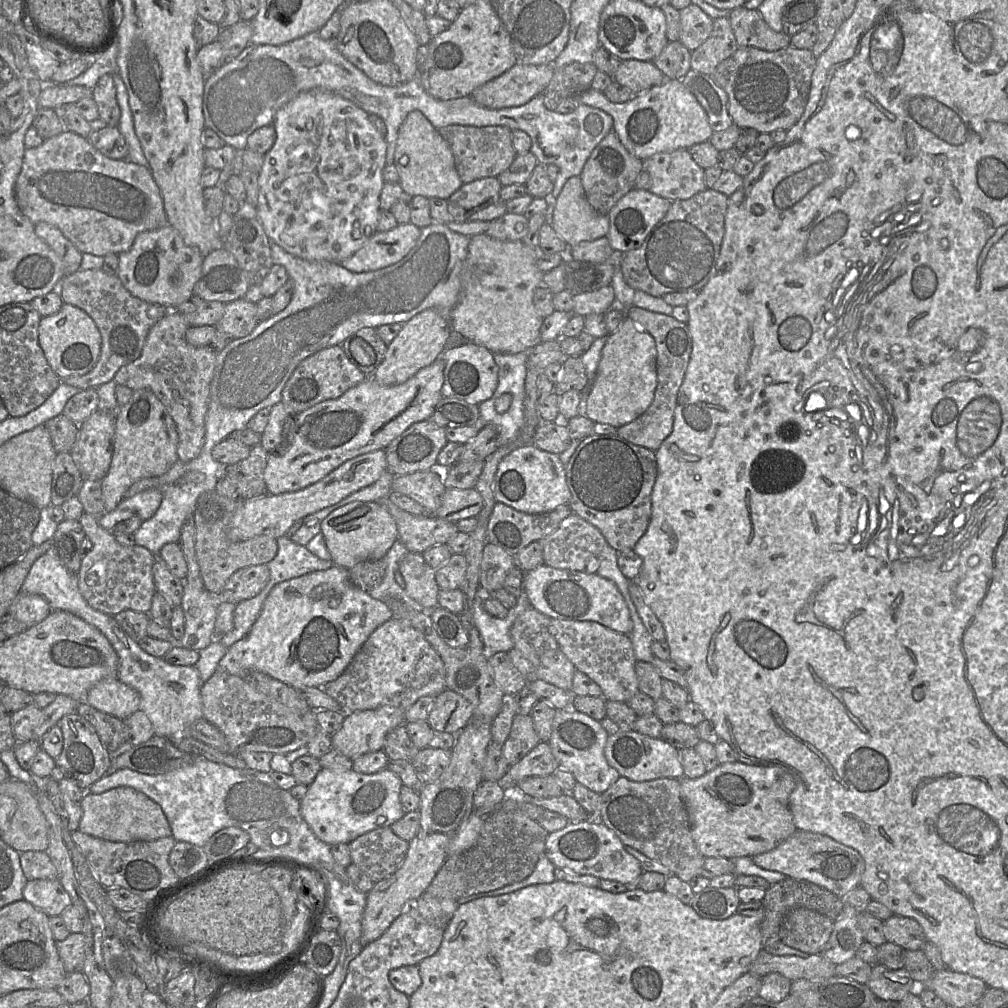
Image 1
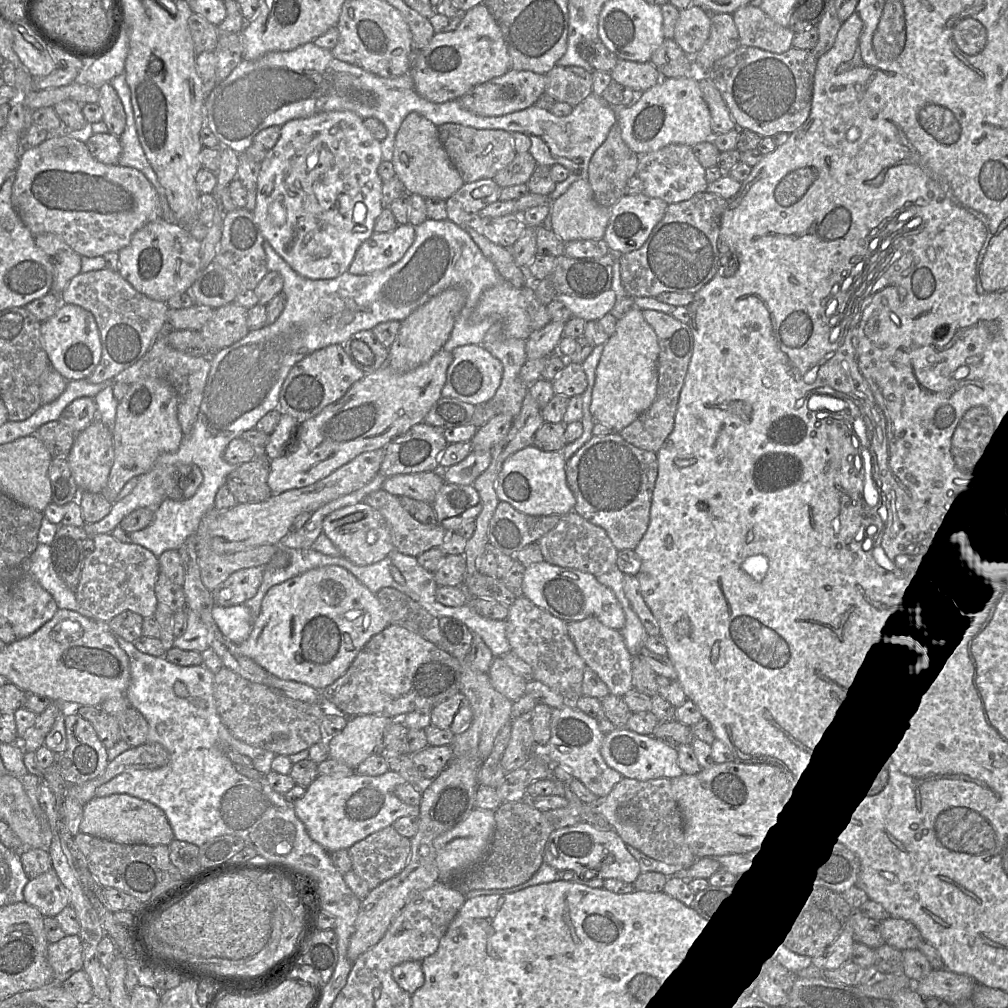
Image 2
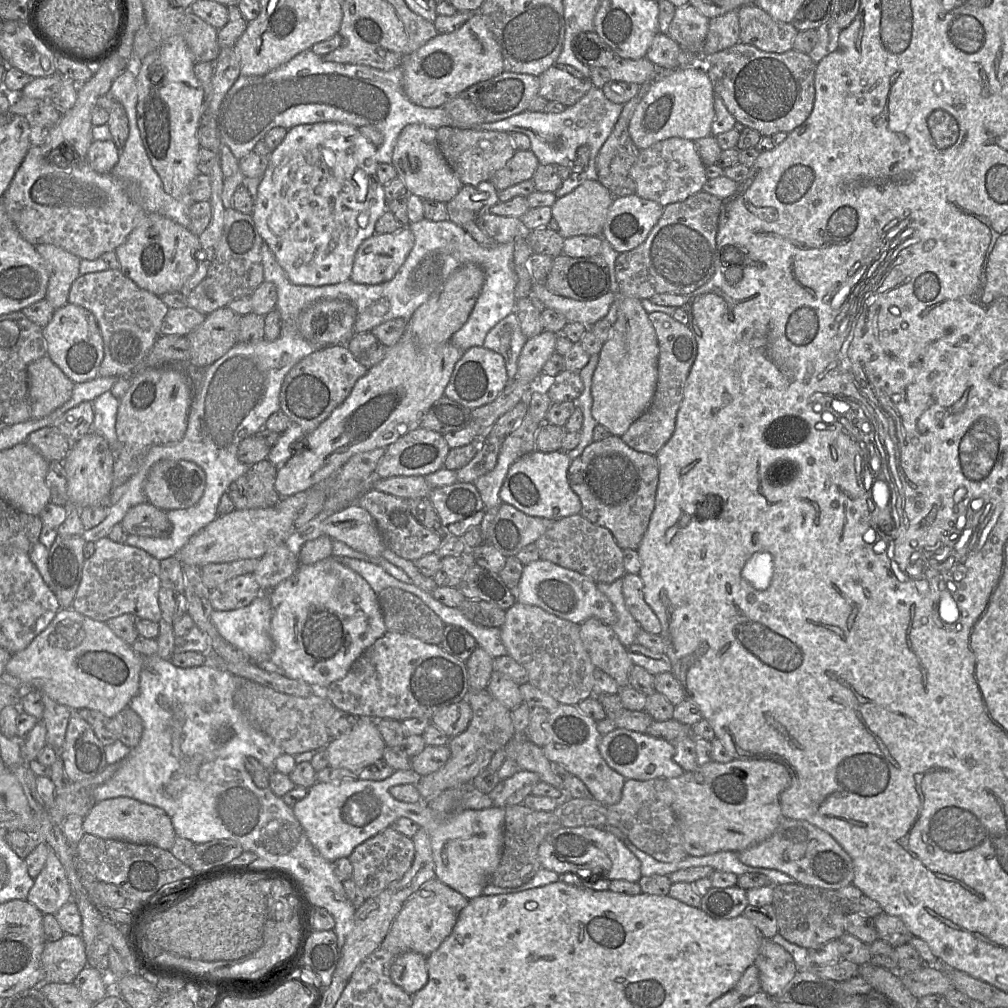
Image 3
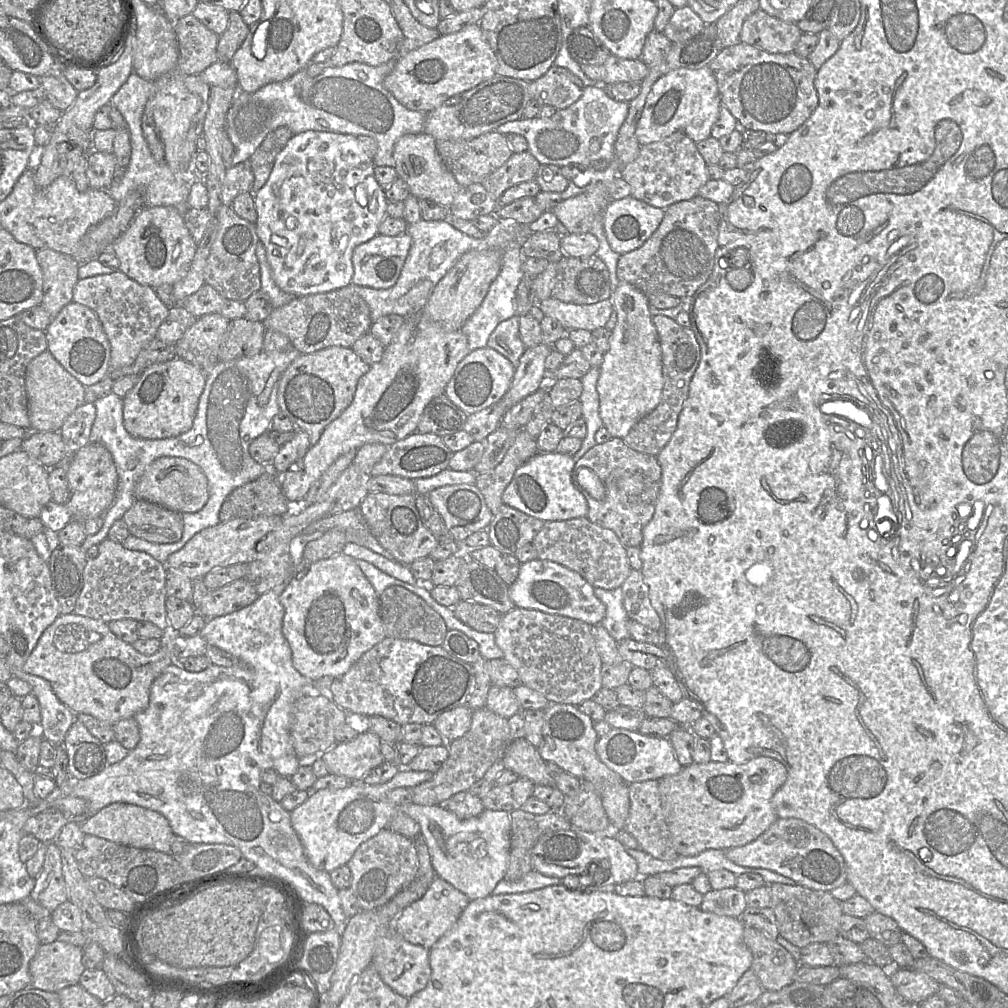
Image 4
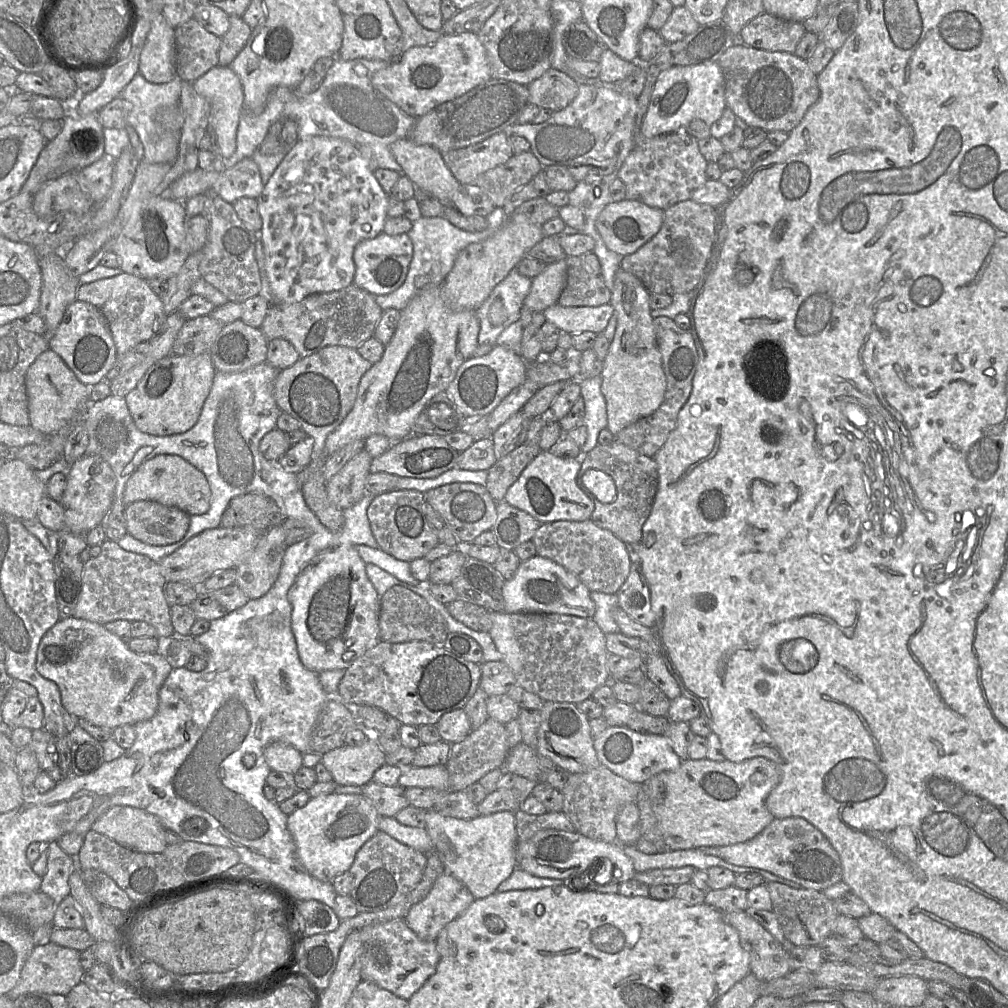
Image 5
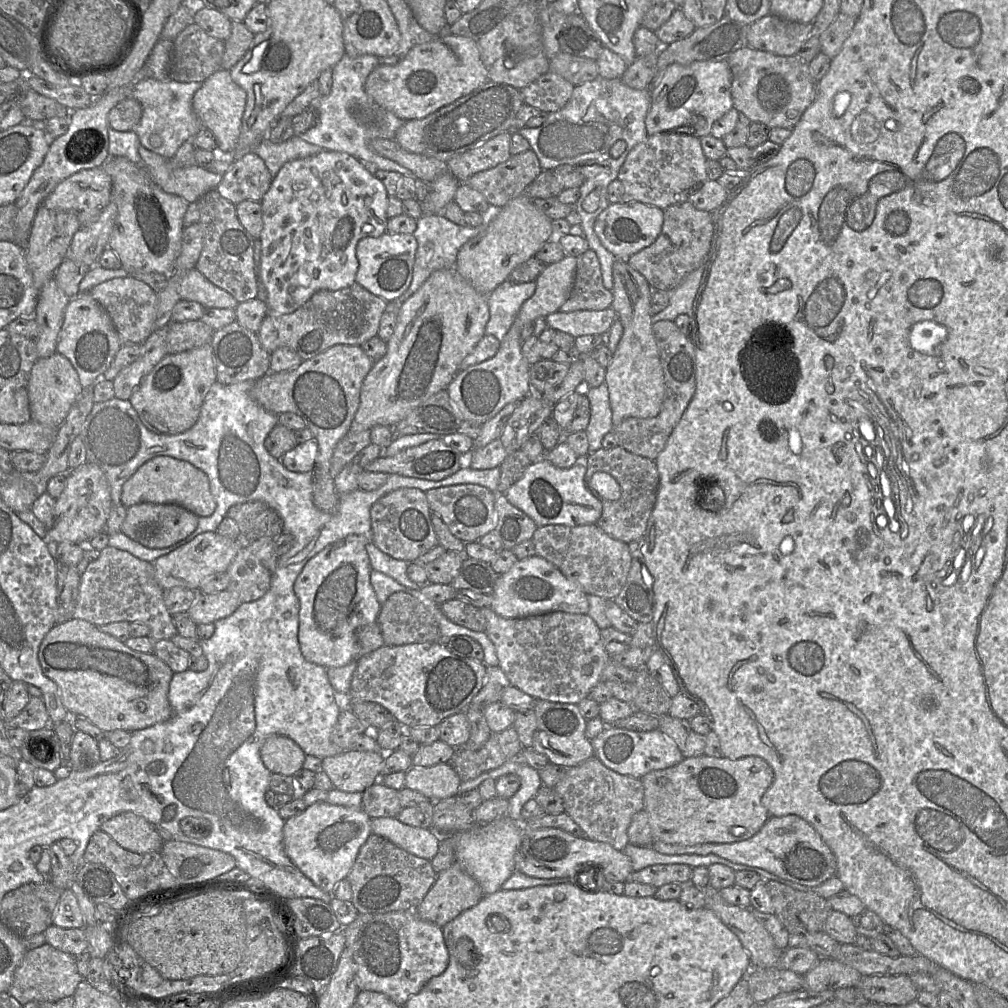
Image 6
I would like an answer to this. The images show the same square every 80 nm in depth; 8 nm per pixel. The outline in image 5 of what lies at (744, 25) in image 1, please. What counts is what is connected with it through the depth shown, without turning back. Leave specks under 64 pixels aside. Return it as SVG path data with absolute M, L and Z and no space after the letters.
M764 12L743 27L740 42L757 49L794 53L805 33L803 23Z

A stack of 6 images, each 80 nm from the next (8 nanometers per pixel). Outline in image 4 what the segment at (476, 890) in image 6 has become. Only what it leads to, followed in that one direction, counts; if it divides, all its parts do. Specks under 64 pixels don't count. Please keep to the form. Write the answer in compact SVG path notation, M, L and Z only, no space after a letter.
M436 877L420 899L401 911L393 923L393 929L408 942L431 949L455 925L469 902L470 899L464 893Z

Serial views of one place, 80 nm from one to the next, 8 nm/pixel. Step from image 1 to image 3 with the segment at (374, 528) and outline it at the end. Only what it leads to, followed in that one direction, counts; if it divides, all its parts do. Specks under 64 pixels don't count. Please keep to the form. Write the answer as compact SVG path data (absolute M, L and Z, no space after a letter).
M357 502L328 516L321 523L321 530L331 539L366 554L370 560L382 557L386 549L376 521Z

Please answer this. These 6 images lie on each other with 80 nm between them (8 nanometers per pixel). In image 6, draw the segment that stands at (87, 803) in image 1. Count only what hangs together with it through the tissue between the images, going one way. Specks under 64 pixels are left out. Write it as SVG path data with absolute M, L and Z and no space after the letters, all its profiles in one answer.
M123 812L104 822L100 830L109 834L122 848L137 854L160 852L163 839L155 826L133 812Z

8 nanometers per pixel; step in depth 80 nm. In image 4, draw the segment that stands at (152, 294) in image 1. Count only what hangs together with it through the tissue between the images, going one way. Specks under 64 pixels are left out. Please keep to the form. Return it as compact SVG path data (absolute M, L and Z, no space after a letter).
M143 206L127 229L114 241L111 248L119 259L118 269L140 284L156 288L162 284L172 285L188 272L194 258L197 243L184 223L184 216L172 206Z

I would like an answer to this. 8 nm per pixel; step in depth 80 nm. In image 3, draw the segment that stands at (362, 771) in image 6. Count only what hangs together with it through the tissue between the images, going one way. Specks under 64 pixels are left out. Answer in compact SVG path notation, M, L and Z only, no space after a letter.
M356 718L350 732L331 739L325 747L329 766L348 769L357 775L368 765L383 758L386 745L371 718Z

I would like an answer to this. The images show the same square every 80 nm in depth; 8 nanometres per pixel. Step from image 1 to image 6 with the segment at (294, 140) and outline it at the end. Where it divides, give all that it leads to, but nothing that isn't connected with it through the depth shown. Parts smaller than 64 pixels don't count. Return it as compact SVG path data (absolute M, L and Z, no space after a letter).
M323 150L320 153L289 161L285 163L278 174L273 178L269 190L260 201L262 206L263 230L260 234L262 242L261 280L267 291L267 315L279 316L290 314L307 302L319 290L341 290L355 282L359 262L356 256L356 247L359 240L366 237L379 237L386 232L388 194L384 184L365 169L362 163L346 152Z

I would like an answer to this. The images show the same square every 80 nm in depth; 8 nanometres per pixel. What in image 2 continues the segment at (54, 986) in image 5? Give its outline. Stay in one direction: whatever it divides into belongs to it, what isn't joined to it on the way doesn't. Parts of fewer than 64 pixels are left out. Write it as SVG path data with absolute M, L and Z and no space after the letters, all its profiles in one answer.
M66 935L57 942L49 943L48 961L55 982L62 983L83 968L83 951L79 935Z

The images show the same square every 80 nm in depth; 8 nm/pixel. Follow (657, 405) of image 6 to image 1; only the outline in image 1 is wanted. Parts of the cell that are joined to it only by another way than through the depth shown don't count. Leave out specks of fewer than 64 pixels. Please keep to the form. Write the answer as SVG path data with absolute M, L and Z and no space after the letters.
M626 316L618 329L607 336L586 402L586 417L618 429L641 416L654 399L657 387L656 362L654 338Z

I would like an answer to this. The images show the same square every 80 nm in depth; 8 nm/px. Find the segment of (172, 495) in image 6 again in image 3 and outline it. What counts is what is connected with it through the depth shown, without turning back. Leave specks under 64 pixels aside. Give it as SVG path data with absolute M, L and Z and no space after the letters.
M160 460L150 469L144 494L148 502L164 510L190 508L205 489L206 476L196 463L186 460Z

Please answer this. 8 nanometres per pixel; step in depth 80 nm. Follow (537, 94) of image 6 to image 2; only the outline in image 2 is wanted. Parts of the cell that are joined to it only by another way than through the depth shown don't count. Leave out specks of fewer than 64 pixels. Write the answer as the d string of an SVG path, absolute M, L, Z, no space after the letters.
M554 66L545 74L545 93L556 102L565 102L572 107L578 105L592 93L592 72L584 76L563 66Z

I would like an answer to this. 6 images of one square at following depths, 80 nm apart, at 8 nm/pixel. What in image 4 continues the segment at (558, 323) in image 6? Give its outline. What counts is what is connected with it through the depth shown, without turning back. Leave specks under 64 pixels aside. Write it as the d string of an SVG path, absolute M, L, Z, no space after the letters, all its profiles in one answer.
M552 297L538 302L545 316L562 324L566 330L584 329L592 332L605 327L613 309L611 299L595 304L565 303Z

